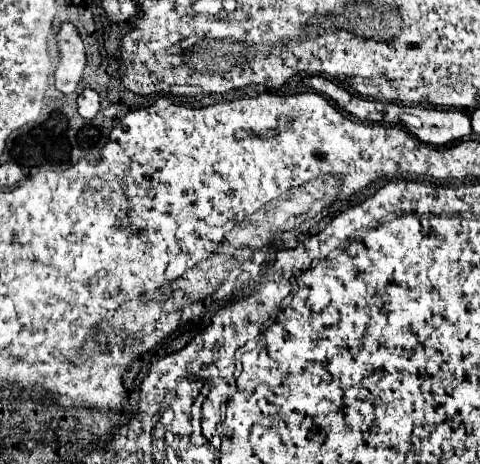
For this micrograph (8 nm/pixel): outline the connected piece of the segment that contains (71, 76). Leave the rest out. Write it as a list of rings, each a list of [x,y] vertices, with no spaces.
[[[64,22],[58,32],[60,46],[60,66],[56,70],[56,88],[64,94],[72,94],[82,78],[82,70],[86,64],[84,44],[80,40],[74,24]]]

